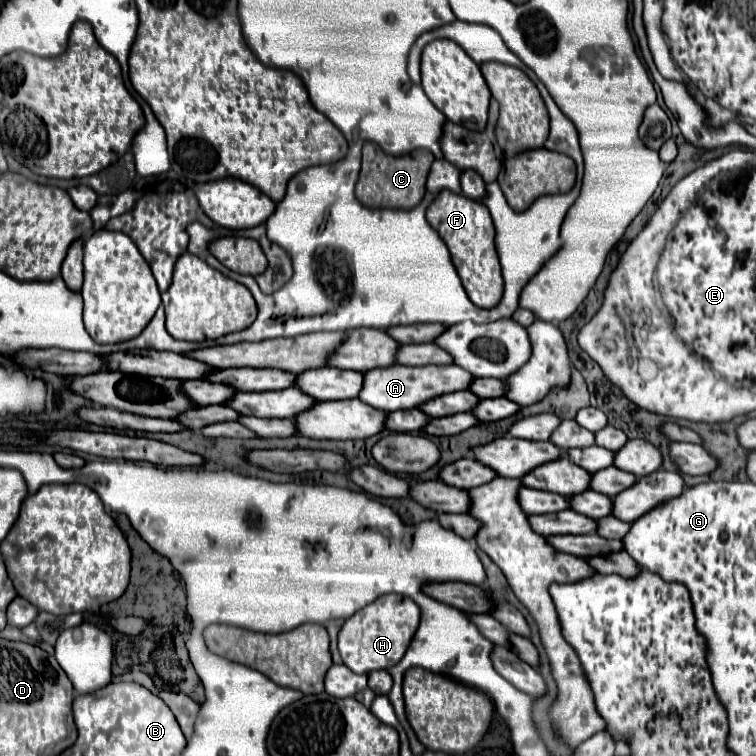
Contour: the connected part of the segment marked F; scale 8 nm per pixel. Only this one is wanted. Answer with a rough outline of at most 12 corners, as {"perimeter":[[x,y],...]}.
{"perimeter":[[442,190],[426,220],[446,242],[468,298],[502,298],[488,208]]}

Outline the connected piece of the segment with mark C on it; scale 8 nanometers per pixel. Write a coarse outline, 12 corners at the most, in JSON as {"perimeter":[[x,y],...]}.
{"perimeter":[[364,142],[356,198],[414,208],[434,154],[384,154]]}

